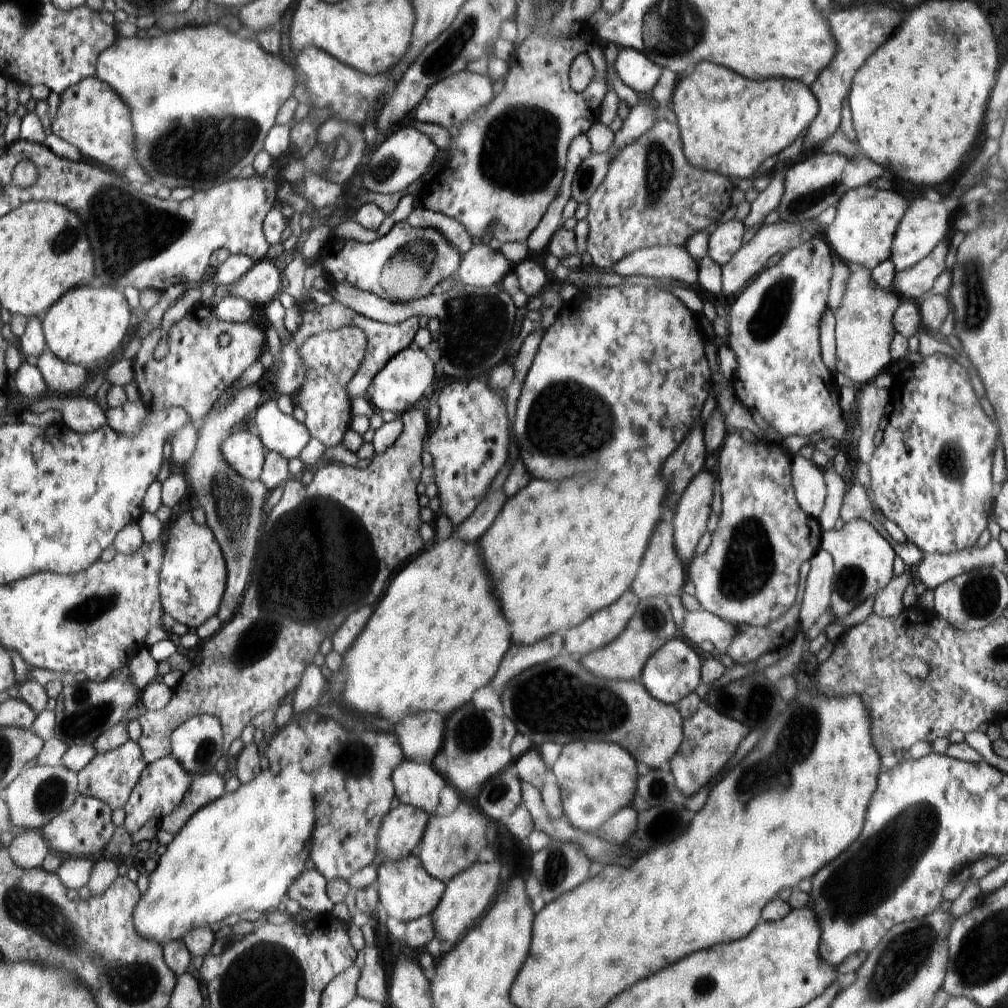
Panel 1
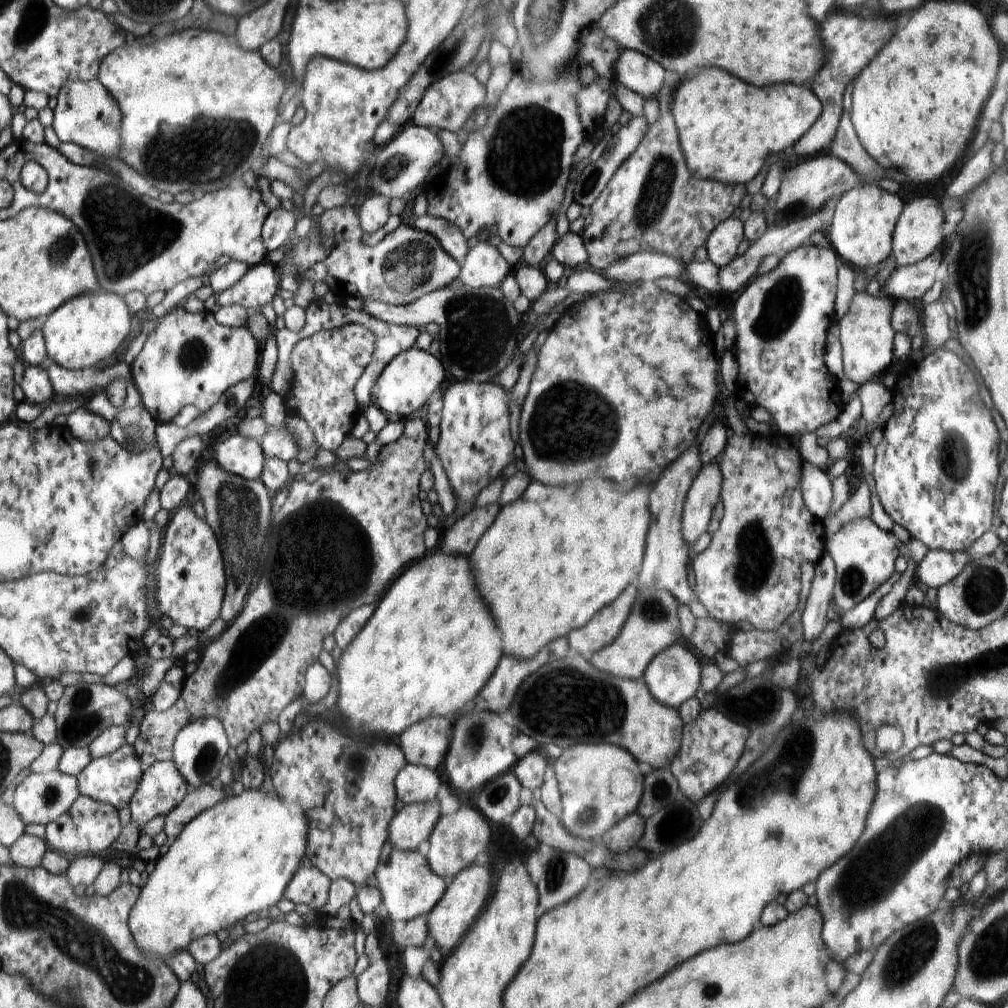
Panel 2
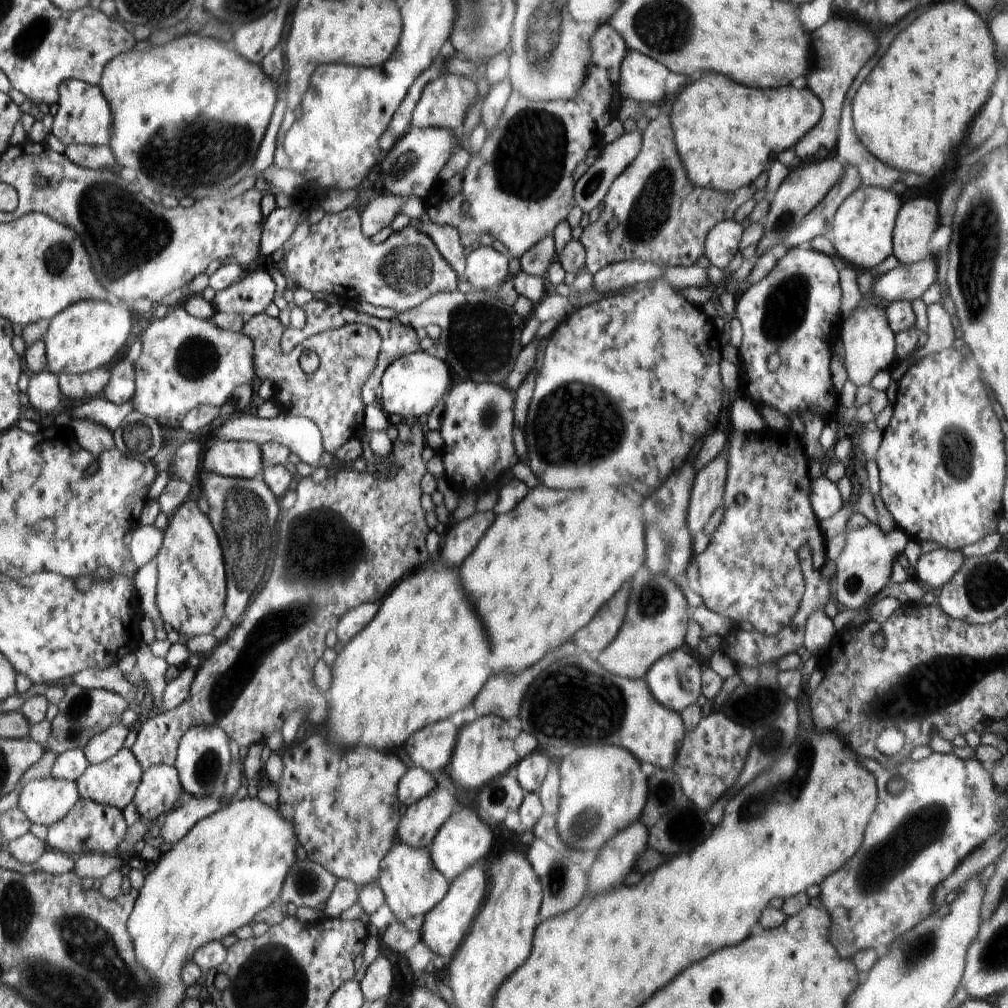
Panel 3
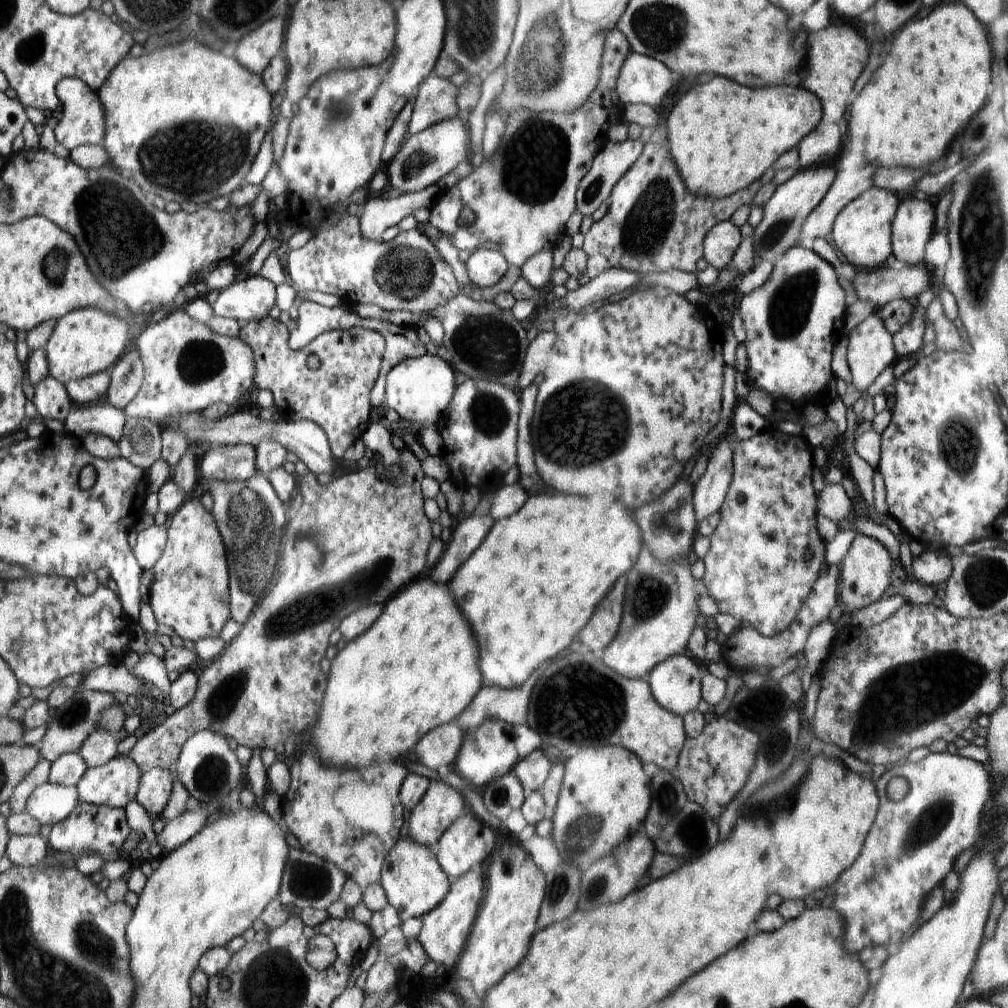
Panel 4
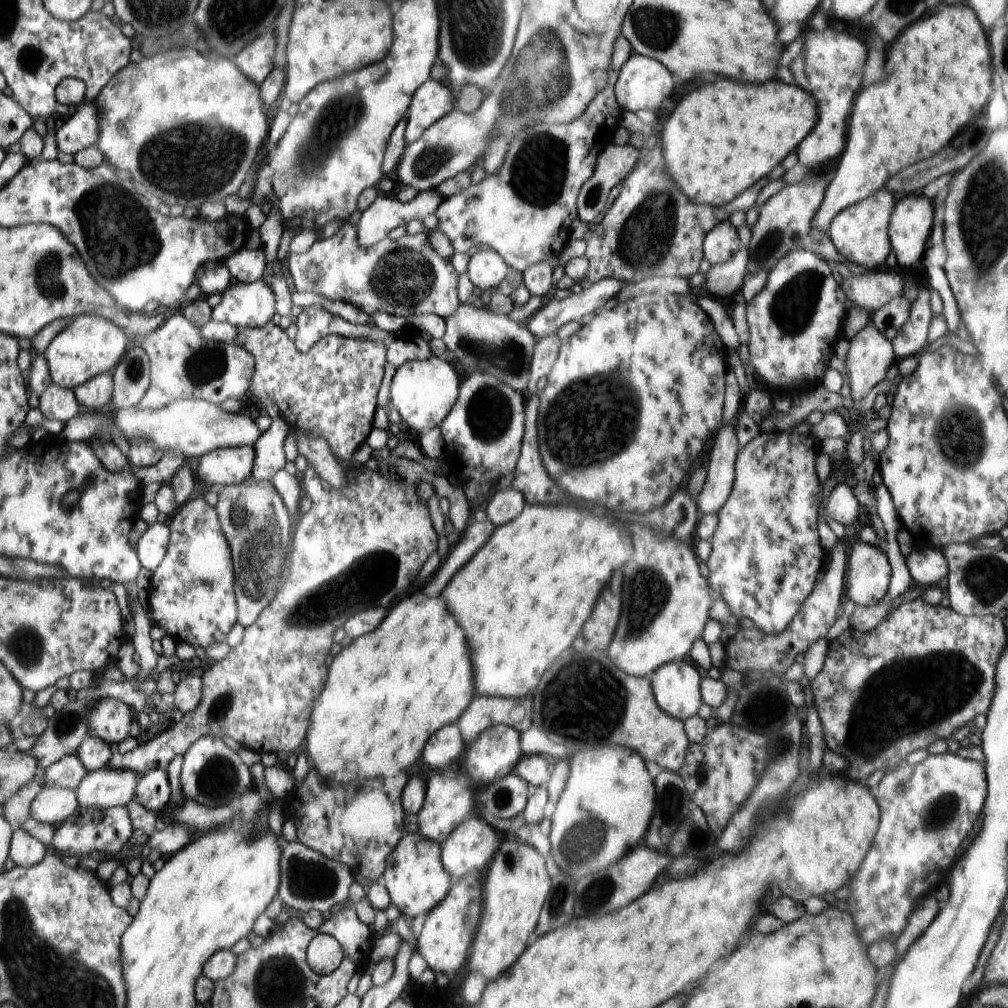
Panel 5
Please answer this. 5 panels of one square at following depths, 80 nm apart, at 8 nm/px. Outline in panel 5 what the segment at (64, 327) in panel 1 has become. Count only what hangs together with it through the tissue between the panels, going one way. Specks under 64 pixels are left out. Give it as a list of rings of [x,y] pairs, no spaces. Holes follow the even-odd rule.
[[[78,315],[57,334],[43,352],[51,382],[59,387],[73,389],[91,378],[108,372],[120,364],[126,352],[126,333],[108,319],[96,315]]]

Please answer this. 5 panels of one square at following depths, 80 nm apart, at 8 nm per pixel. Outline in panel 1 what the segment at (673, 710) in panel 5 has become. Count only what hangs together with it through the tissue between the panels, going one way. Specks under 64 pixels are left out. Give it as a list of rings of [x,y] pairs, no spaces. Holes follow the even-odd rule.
[[[674,638],[673,641],[662,645],[649,658],[640,681],[654,698],[670,705],[676,705],[682,698],[688,697],[698,688],[698,684],[700,684],[700,664],[702,664],[702,660],[698,658],[698,654],[692,648],[688,648],[684,642]]]

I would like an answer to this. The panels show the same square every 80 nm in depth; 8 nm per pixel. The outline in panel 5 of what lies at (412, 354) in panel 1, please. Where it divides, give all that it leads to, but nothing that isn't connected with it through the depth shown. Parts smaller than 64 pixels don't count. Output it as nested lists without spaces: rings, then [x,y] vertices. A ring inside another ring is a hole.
[[[433,354],[423,361],[408,361],[394,373],[390,385],[391,408],[396,408],[404,422],[417,430],[418,434],[424,434],[430,429],[438,427],[445,420],[457,404],[460,396],[463,379],[458,377],[454,368],[448,361],[438,360]]]

